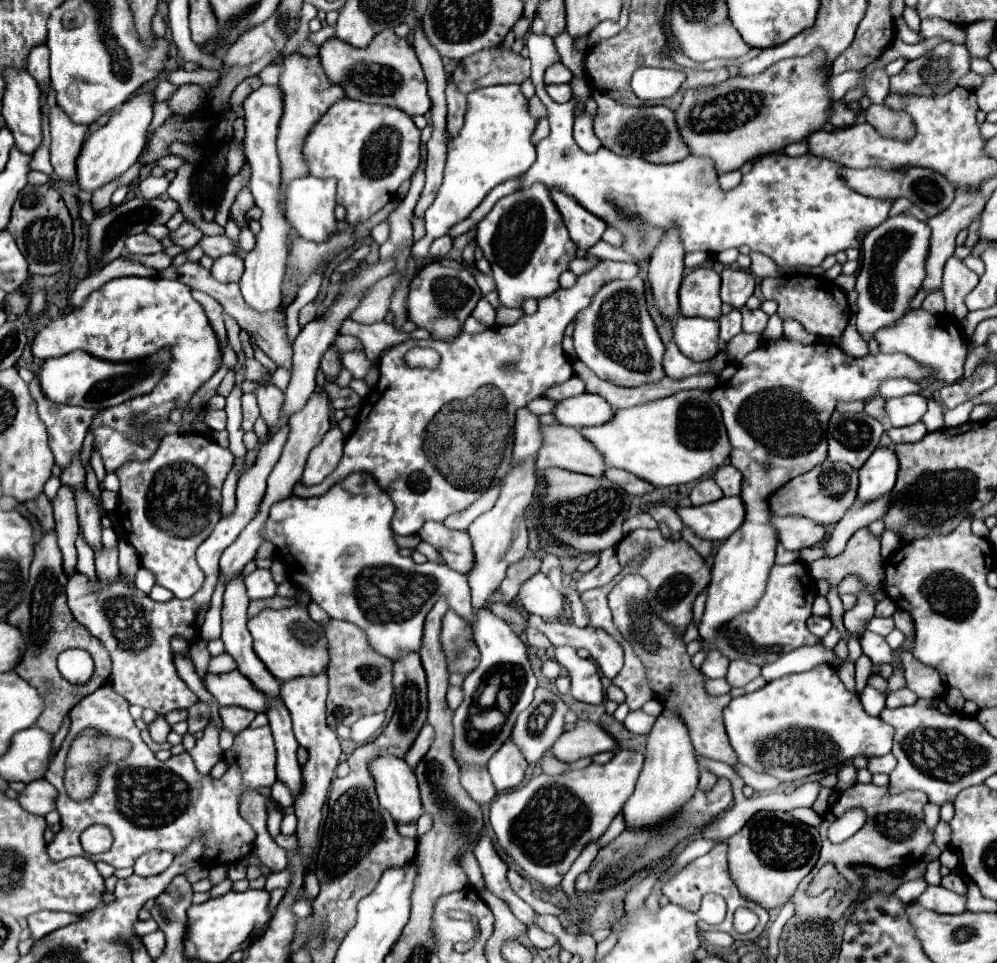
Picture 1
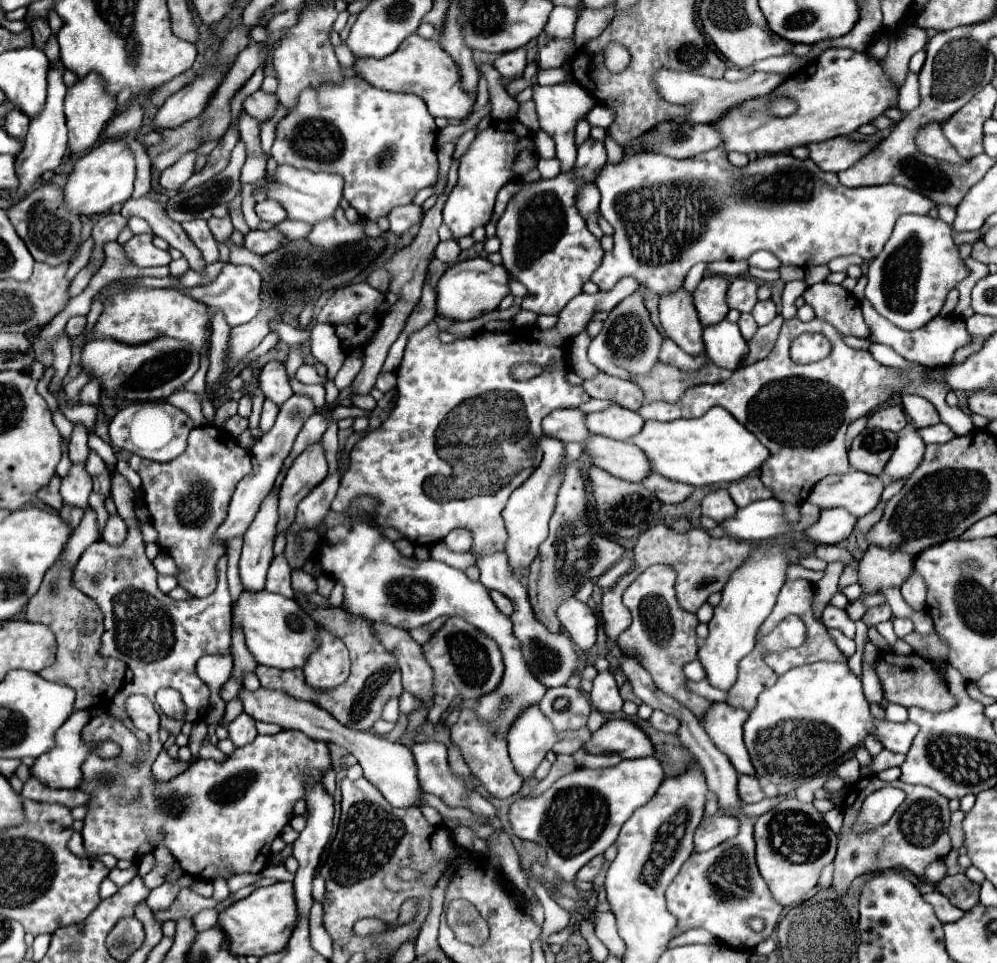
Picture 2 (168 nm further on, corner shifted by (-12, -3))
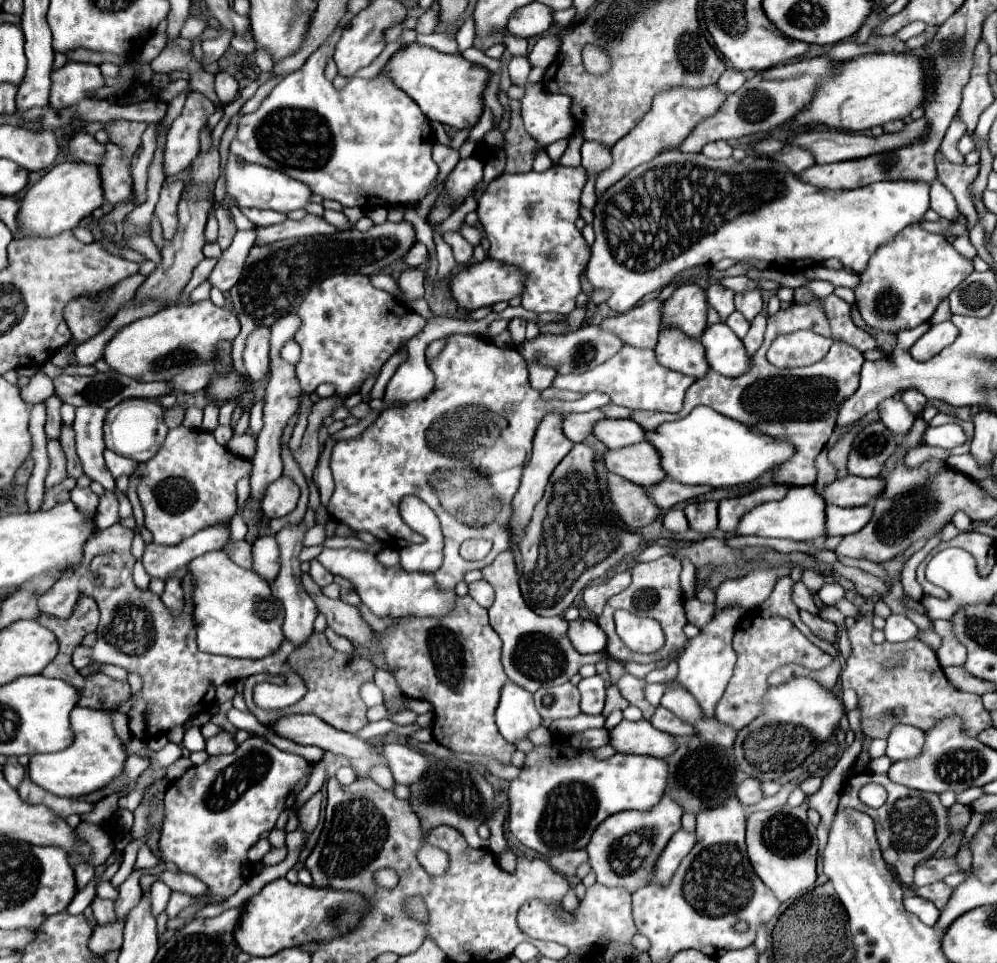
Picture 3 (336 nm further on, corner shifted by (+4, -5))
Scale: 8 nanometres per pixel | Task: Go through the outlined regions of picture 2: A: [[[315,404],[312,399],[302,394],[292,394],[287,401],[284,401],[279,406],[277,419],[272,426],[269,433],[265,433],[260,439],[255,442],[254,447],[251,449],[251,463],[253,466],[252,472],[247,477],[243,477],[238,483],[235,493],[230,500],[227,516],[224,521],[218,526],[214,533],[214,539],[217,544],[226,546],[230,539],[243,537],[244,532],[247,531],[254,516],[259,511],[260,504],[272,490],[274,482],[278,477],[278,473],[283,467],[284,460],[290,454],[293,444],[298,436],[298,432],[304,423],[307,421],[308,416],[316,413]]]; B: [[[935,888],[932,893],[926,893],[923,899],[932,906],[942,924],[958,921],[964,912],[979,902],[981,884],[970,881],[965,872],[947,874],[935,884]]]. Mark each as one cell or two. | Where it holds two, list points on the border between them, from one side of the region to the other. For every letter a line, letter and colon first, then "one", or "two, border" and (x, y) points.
A: one
B: two, border (936, 890), (939, 890), (953, 904), (965, 911)

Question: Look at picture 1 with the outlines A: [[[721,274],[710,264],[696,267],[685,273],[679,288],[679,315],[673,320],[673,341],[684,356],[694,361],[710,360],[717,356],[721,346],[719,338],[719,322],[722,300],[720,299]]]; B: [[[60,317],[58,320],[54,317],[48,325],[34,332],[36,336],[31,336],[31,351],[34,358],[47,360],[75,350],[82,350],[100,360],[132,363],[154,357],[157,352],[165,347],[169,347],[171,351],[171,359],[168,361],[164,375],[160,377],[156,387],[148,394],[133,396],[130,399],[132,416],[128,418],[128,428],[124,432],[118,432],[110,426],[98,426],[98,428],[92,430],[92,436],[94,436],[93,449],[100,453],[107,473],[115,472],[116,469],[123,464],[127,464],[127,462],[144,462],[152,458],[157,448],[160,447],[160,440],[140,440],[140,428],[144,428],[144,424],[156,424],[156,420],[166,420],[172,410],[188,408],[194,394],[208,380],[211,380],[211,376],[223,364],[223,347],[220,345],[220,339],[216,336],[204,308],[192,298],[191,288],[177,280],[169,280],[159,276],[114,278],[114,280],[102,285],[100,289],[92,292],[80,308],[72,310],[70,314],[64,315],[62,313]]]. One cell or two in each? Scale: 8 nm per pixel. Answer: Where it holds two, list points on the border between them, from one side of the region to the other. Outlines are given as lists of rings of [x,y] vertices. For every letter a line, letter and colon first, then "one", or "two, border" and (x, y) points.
A: two, border (679, 315), (698, 316), (717, 319)
B: one

